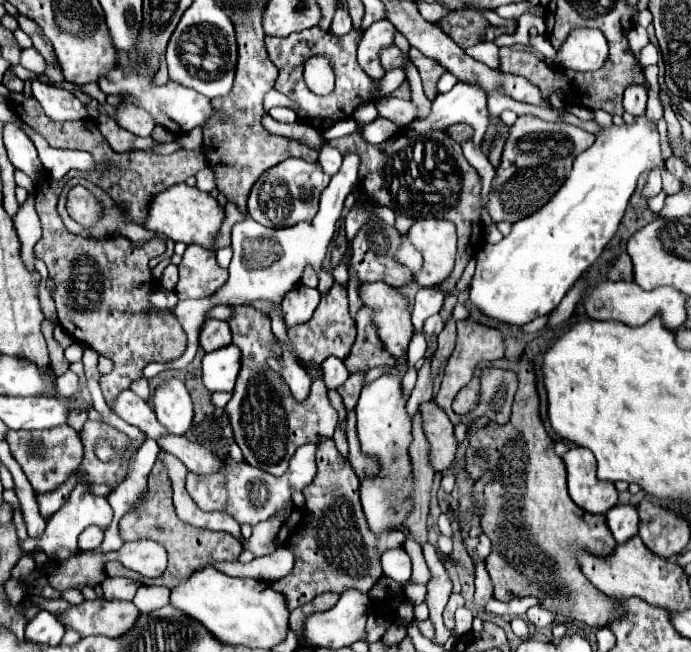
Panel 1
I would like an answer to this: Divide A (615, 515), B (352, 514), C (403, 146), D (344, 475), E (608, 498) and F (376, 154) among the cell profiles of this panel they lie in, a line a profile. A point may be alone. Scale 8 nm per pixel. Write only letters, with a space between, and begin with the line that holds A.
A
B D
C F
E

